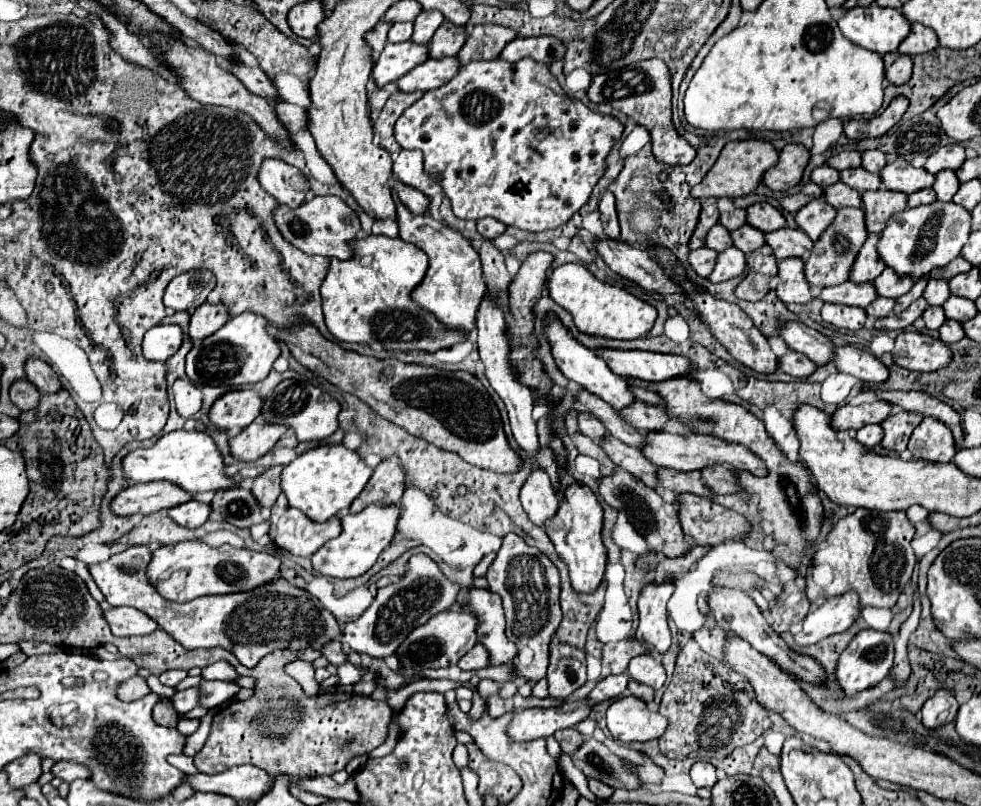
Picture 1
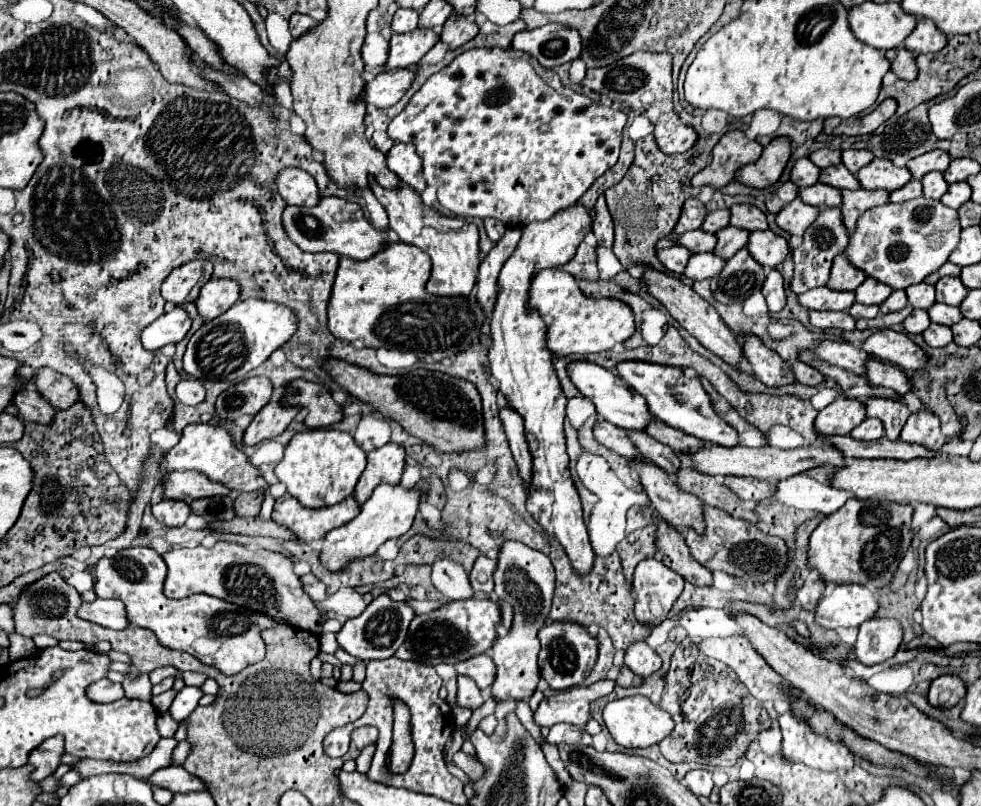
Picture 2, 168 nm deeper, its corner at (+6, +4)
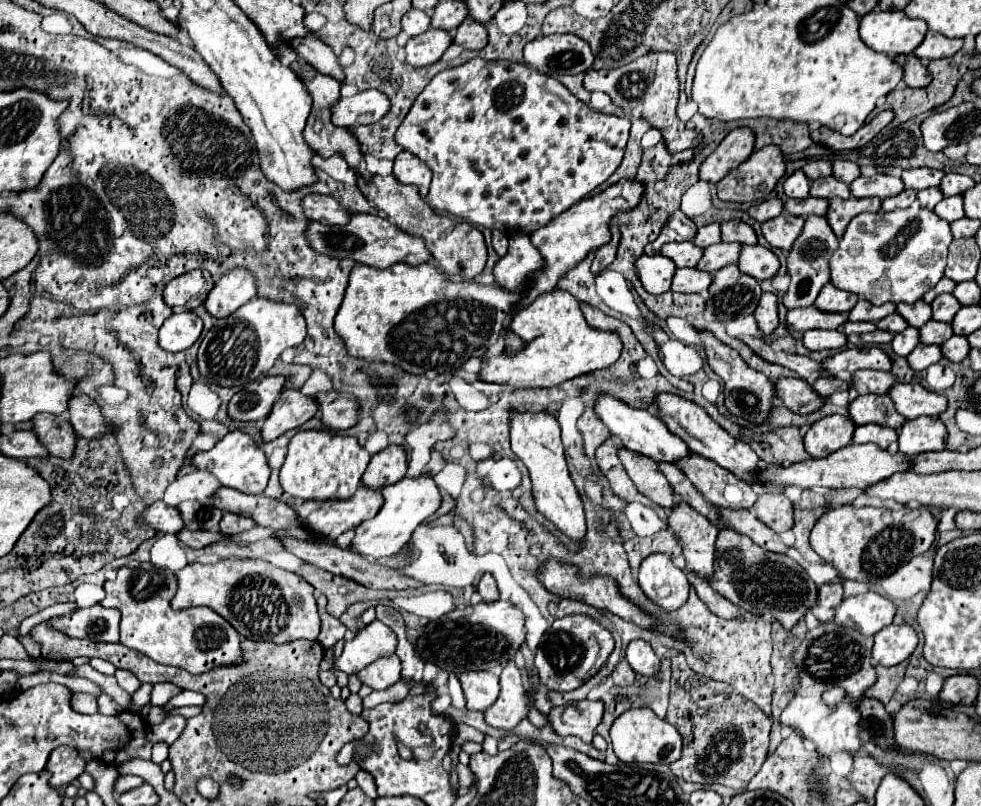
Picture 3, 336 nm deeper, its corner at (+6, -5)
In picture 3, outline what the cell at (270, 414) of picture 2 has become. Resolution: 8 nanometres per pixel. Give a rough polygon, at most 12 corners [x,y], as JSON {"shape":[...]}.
{"shape":[[282,392],[260,430],[272,442],[316,414],[314,398]]}

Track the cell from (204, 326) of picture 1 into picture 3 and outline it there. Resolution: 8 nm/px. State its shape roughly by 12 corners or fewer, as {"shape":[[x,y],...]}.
{"shape":[[246,270],[224,274],[204,306],[224,318],[256,296],[256,282]]}

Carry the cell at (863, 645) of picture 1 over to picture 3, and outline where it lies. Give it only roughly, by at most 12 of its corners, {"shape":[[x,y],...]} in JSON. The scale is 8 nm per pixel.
{"shape":[[890,624],[874,634],[872,660],[894,666],[918,644],[912,626]]}

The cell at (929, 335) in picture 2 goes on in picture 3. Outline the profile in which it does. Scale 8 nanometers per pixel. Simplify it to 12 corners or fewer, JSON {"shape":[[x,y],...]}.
{"shape":[[918,344],[908,362],[916,372],[942,358],[940,346]]}

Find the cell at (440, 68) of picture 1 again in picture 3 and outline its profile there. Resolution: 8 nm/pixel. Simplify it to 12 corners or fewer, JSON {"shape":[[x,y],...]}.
{"shape":[[370,88],[340,98],[336,126],[374,124],[390,110],[384,92]]}

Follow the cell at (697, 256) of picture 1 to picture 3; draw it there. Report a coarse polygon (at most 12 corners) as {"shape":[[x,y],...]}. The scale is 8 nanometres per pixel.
{"shape":[[662,254],[636,260],[650,294],[670,290],[676,266]]}

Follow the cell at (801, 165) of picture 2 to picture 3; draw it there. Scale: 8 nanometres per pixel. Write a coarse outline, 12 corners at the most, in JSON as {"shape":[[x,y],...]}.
{"shape":[[796,170],[786,182],[788,198],[808,198],[810,180]]}

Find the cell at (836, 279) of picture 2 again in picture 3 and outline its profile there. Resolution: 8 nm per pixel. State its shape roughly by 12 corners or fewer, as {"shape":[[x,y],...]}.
{"shape":[[828,282],[814,306],[824,312],[850,312],[856,294]]}

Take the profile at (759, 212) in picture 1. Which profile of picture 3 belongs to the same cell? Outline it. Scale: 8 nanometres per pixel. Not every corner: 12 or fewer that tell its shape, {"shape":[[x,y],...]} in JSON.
{"shape":[[722,222],[722,240],[756,244],[754,228],[746,222]]}

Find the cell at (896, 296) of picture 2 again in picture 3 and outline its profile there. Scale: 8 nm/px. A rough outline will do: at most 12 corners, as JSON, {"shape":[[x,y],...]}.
{"shape":[[898,312],[888,314],[876,326],[880,330],[902,332],[908,322]]}

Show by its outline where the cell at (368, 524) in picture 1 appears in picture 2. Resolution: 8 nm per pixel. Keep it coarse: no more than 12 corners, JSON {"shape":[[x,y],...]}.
{"shape":[[378,485],[324,537],[330,571],[372,557],[412,527],[420,489]]}

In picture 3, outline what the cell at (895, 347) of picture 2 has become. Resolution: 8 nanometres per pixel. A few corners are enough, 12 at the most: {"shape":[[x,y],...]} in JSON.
{"shape":[[878,346],[846,348],[824,362],[836,378],[858,368],[892,370]]}

